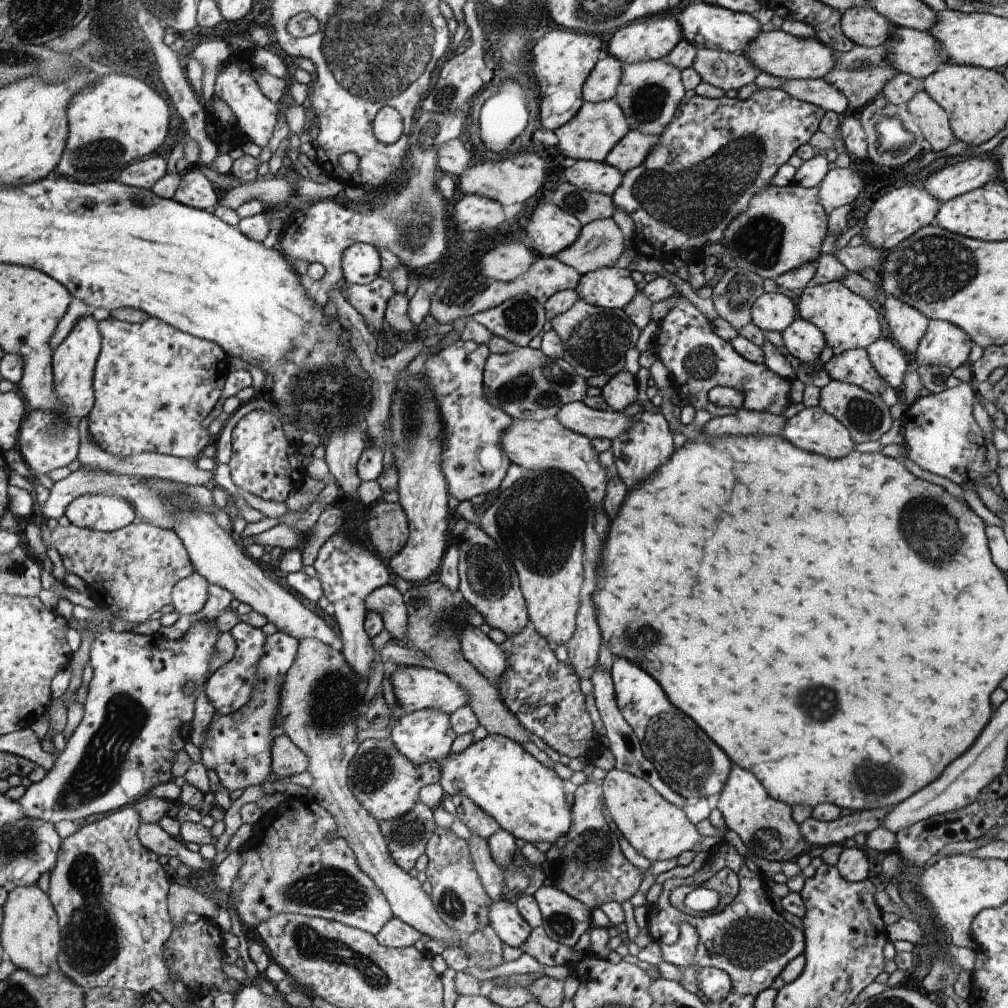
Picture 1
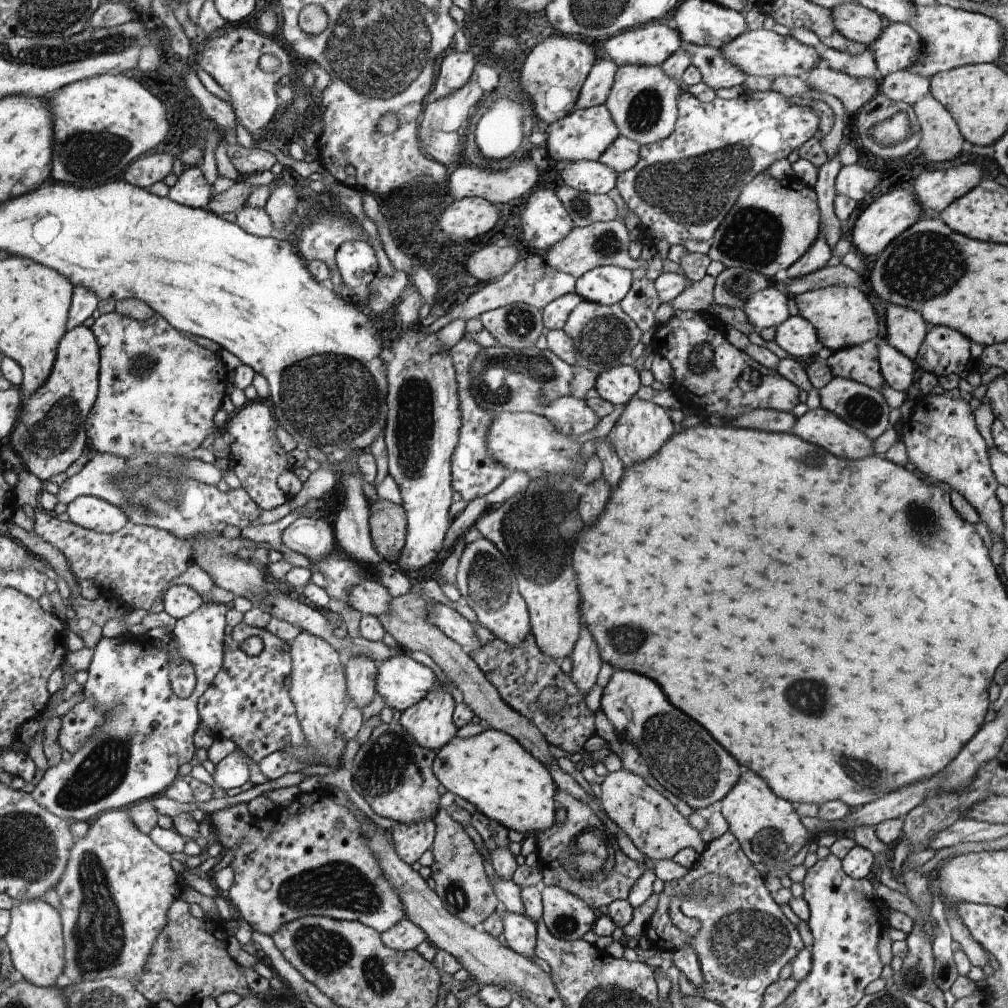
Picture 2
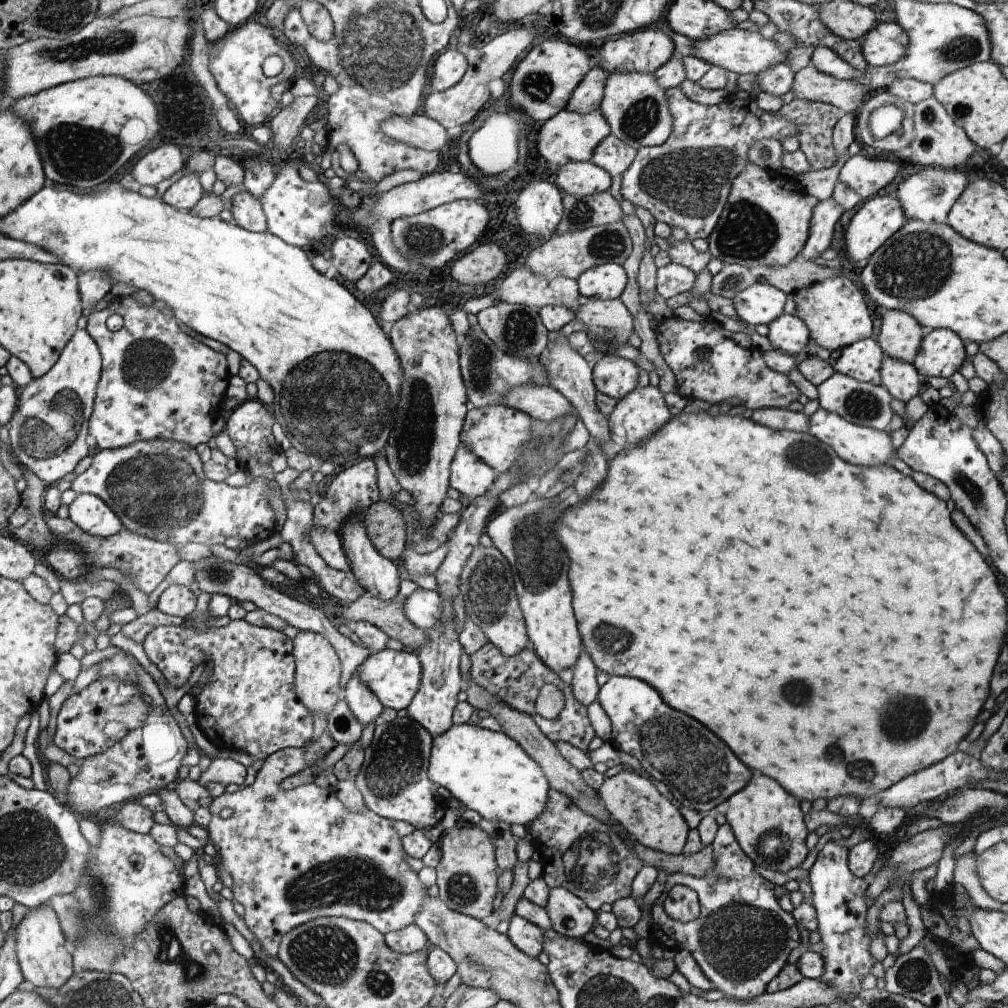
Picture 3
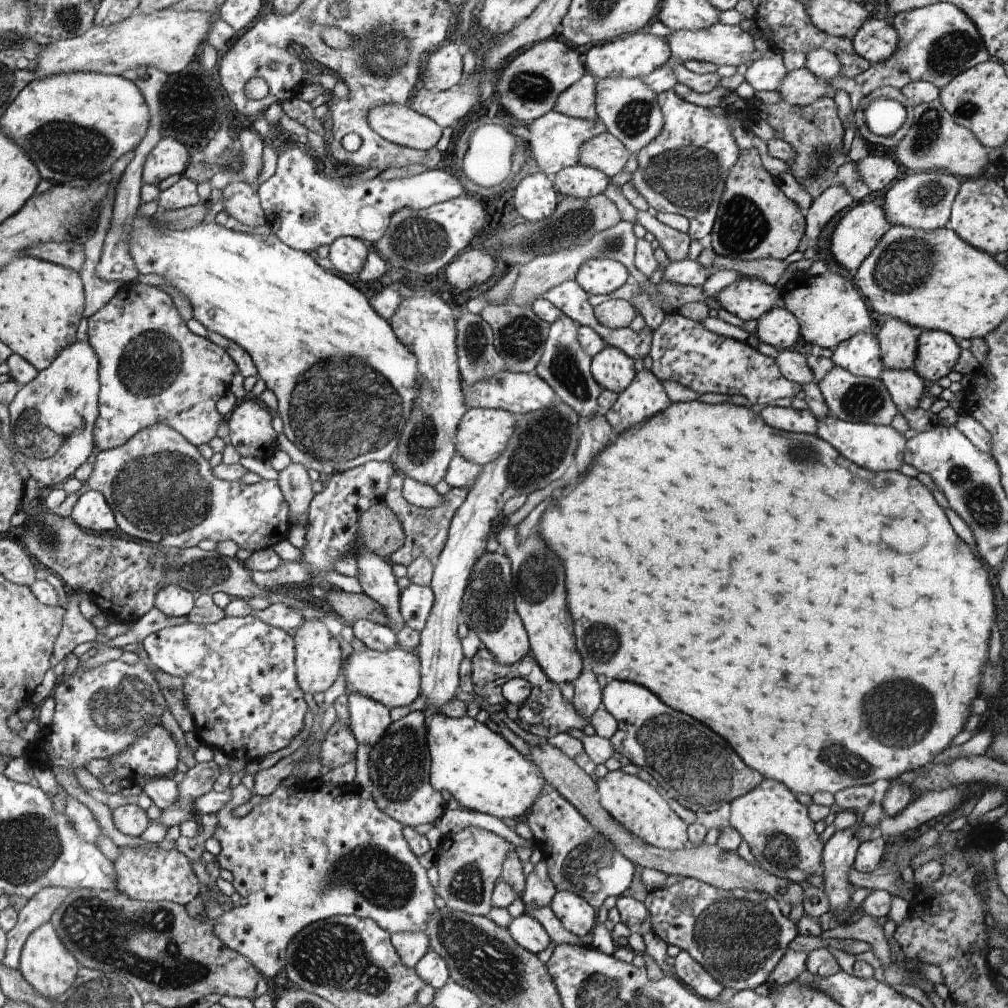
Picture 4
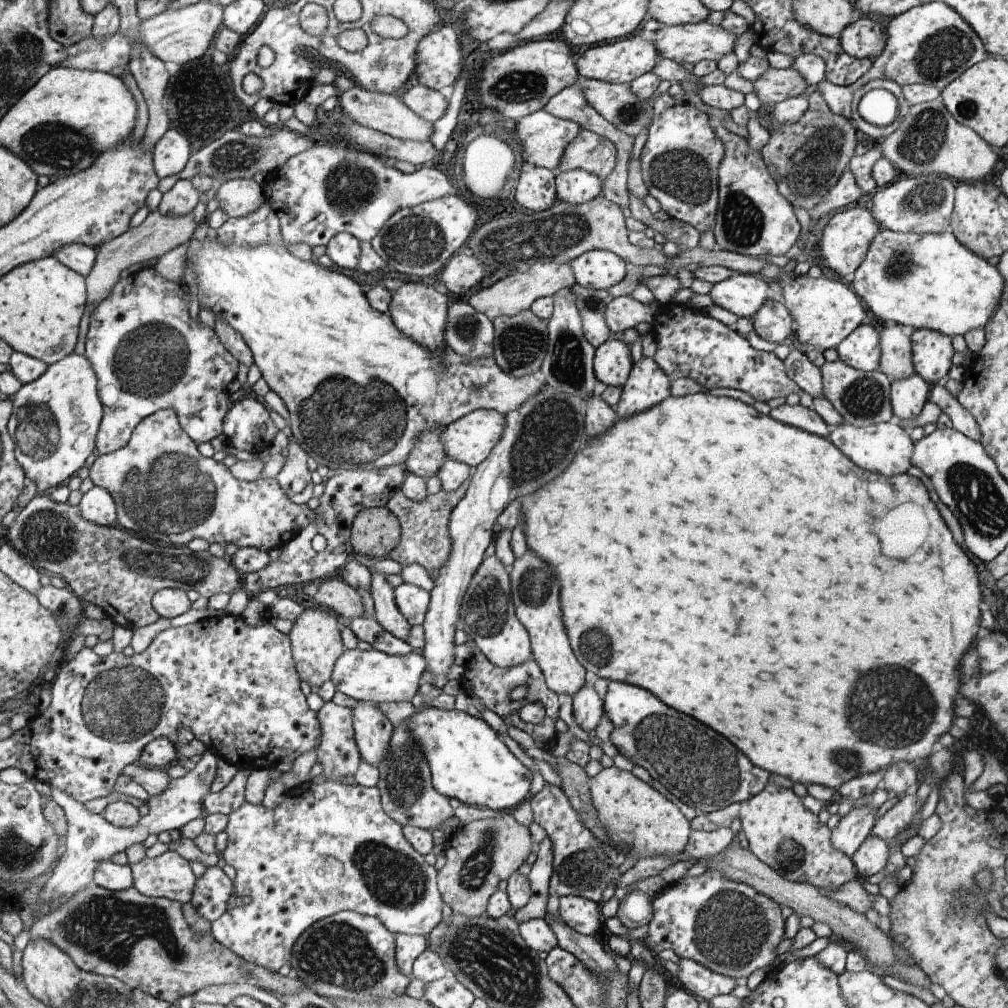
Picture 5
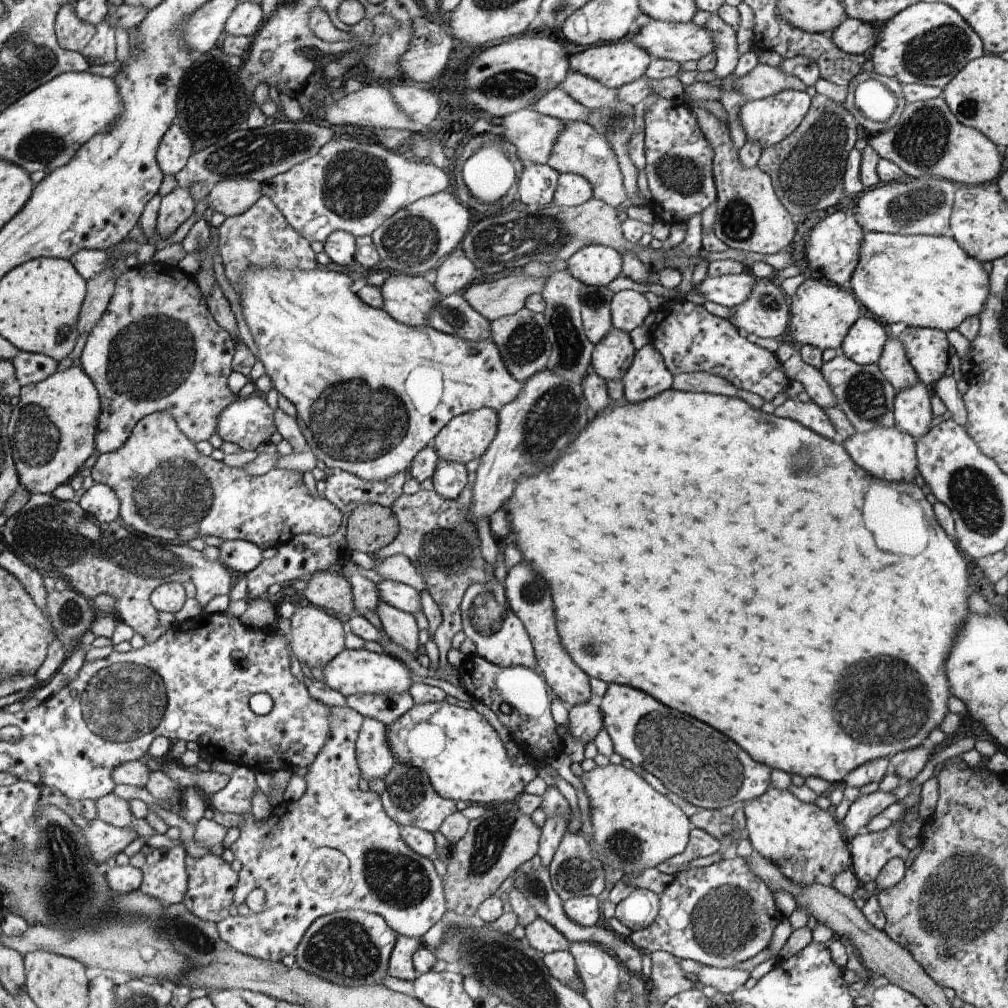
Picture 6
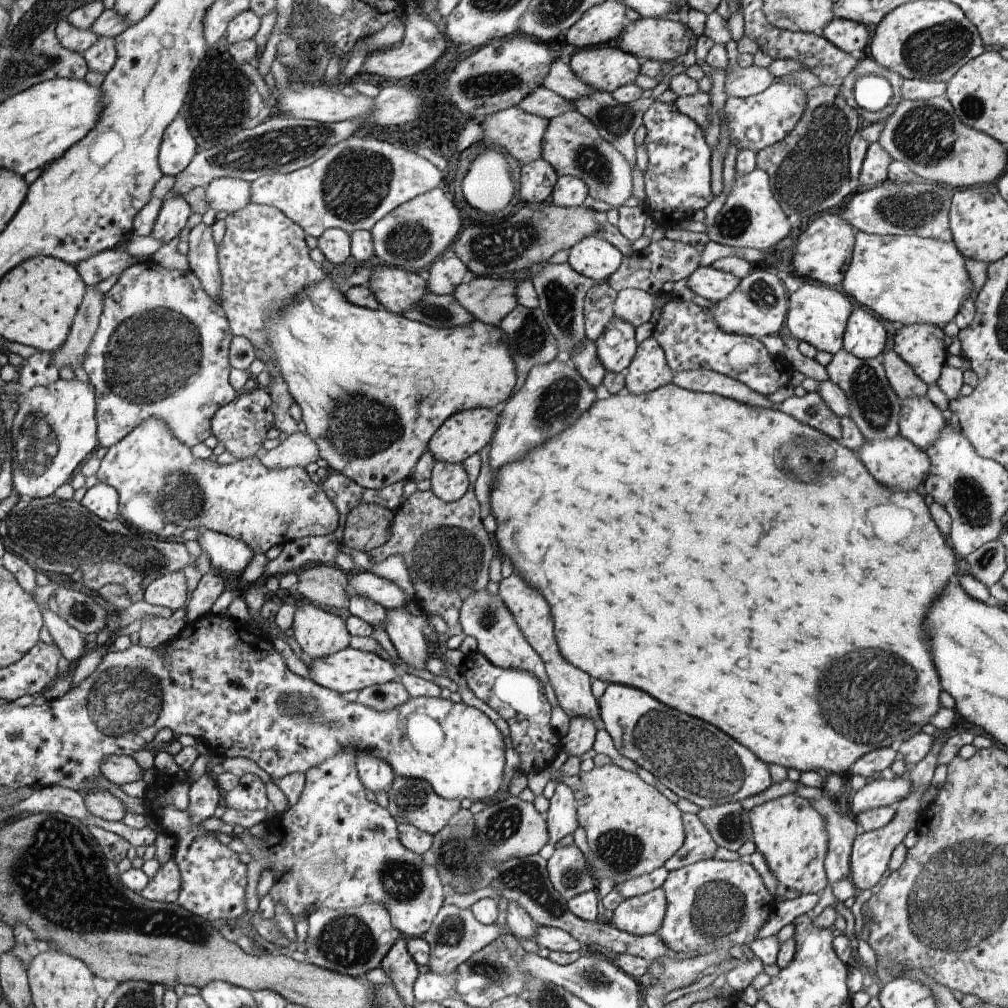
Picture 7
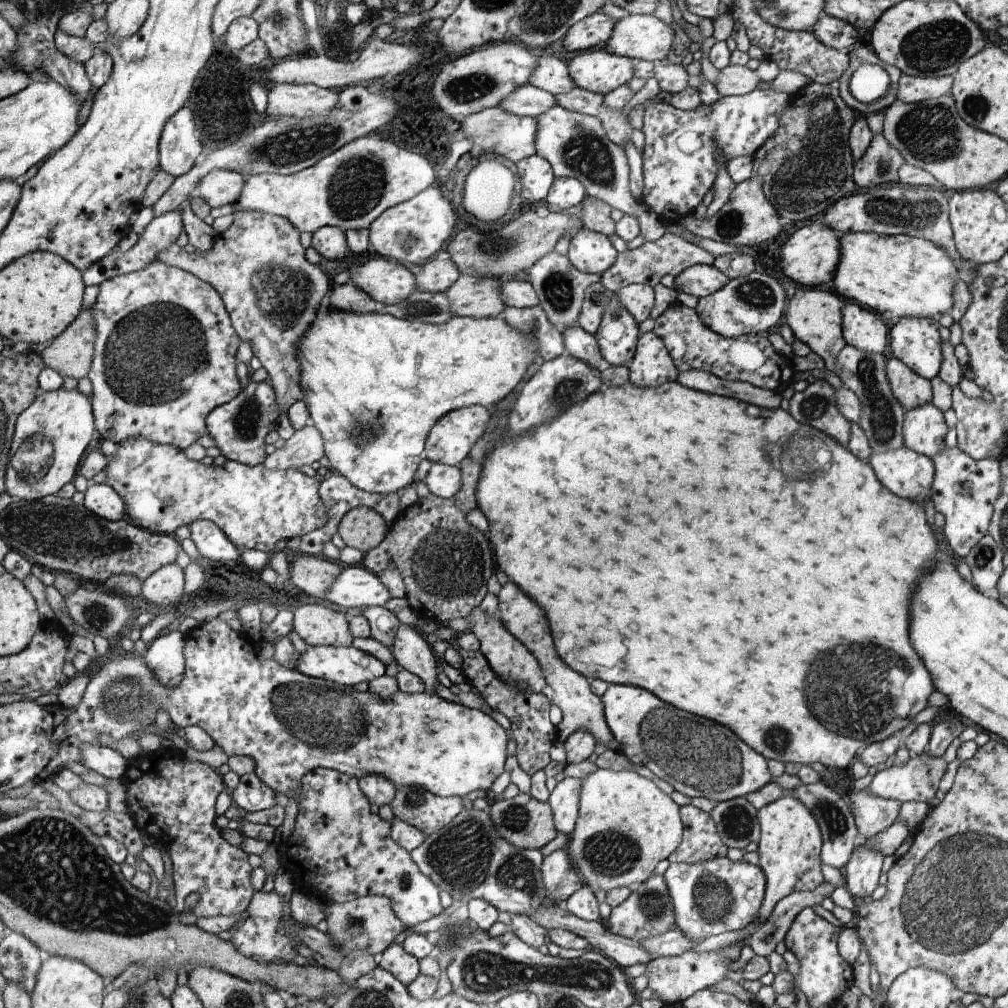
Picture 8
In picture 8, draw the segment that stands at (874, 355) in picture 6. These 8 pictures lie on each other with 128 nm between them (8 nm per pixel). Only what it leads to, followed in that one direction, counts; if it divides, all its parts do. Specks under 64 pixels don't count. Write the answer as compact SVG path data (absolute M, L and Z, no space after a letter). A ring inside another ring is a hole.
M846 301L842 309L843 337L848 345L862 352L880 353L888 346L885 320L853 301Z

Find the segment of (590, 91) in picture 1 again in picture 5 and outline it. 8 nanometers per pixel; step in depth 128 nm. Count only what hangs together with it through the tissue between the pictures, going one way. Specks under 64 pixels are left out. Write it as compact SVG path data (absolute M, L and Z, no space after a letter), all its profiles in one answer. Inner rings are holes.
M572 85L561 90L560 93L555 95L545 108L550 114L553 114L559 119L568 119L580 124L582 129L591 130L596 134L609 138L618 149L617 152L617 166L612 173L606 177L604 188L602 188L601 195L605 196L608 200L615 202L618 206L629 206L629 191L626 188L627 180L627 165L629 164L630 153L634 144L634 137L631 134L622 132L615 127L609 119L605 119L595 108L586 100L584 90L578 85Z

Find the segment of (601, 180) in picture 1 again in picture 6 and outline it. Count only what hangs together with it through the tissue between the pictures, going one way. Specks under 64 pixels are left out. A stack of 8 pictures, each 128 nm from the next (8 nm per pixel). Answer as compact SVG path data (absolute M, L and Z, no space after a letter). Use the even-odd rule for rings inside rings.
M576 173L560 174L556 194L553 197L557 205L565 207L584 205L592 198L594 198L593 185L589 179Z

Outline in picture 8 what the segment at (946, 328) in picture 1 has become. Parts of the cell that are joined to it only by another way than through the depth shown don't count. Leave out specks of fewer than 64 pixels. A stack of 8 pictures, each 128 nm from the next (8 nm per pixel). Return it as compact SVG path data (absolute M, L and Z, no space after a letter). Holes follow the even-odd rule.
M904 317L890 329L890 350L893 356L916 374L931 379L939 374L942 362L937 318Z

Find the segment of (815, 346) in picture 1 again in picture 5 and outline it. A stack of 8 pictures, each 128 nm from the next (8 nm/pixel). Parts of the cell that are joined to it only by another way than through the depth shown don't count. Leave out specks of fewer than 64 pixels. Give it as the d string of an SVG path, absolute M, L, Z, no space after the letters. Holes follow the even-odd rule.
M771 297L751 316L751 319L753 329L760 338L778 345L796 329L789 307Z

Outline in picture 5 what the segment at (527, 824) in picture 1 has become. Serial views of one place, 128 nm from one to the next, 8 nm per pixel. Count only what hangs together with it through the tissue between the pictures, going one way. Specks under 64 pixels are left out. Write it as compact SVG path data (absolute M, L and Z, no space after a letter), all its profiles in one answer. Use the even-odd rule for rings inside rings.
M428 707L409 717L409 726L432 770L433 785L442 794L457 798L463 804L476 804L479 808L499 811L513 811L521 802L530 799L535 774L506 748L498 733L487 723L486 717L478 718L458 709Z

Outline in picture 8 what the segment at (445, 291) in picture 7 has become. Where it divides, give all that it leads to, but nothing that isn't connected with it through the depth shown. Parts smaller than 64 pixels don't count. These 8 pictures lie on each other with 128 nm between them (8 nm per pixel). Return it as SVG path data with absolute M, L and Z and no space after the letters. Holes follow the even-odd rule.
M433 258L415 269L417 289L431 293L444 293L458 280L460 272L451 258Z

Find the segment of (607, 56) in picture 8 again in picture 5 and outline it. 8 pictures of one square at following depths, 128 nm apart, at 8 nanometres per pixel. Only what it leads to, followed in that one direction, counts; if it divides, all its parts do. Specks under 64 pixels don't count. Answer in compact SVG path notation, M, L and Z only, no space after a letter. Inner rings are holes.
M632 36L622 41L612 42L612 44L588 48L582 55L579 55L577 65L583 77L626 84L641 77L644 73L649 73L663 61L653 42L646 41L640 36Z

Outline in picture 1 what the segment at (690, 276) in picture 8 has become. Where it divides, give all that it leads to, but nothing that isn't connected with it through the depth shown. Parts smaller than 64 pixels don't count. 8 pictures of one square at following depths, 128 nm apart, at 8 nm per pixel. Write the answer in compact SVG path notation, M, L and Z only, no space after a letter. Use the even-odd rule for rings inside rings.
M762 293L751 310L751 322L765 331L785 331L798 316L795 300L784 294Z

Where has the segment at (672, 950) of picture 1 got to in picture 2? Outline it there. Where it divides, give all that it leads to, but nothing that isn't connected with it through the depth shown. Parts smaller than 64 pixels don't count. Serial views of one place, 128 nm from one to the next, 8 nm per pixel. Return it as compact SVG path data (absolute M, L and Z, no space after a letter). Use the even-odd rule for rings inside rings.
M674 895L671 898L669 906L669 915L671 921L686 934L687 944L682 949L673 951L673 963L678 970L686 974L687 979L694 986L702 986L704 978L702 977L701 966L696 951L691 944L691 938L701 929L701 922L696 917L689 917L681 911L682 898L685 895Z

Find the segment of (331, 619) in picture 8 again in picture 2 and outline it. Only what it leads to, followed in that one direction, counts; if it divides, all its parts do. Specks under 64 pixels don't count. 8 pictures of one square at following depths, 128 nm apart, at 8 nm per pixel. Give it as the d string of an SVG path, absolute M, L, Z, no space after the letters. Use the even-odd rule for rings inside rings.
M302 630L289 643L293 663L291 693L296 704L297 717L300 719L302 730L305 731L308 748L315 754L322 751L327 756L325 764L331 765L347 743L337 731L340 716L350 702L344 666L336 649L318 635Z

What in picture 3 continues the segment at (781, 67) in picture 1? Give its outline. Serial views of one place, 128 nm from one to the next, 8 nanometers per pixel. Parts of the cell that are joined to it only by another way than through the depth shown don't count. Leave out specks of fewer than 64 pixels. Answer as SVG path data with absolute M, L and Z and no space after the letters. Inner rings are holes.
M742 28L726 29L725 32L715 34L713 37L692 41L694 57L705 60L711 65L718 65L720 68L732 70L739 75L760 73L762 69L768 69L769 66L777 65L779 62L785 62L787 53L778 51L771 39L763 38L760 32L745 30Z

